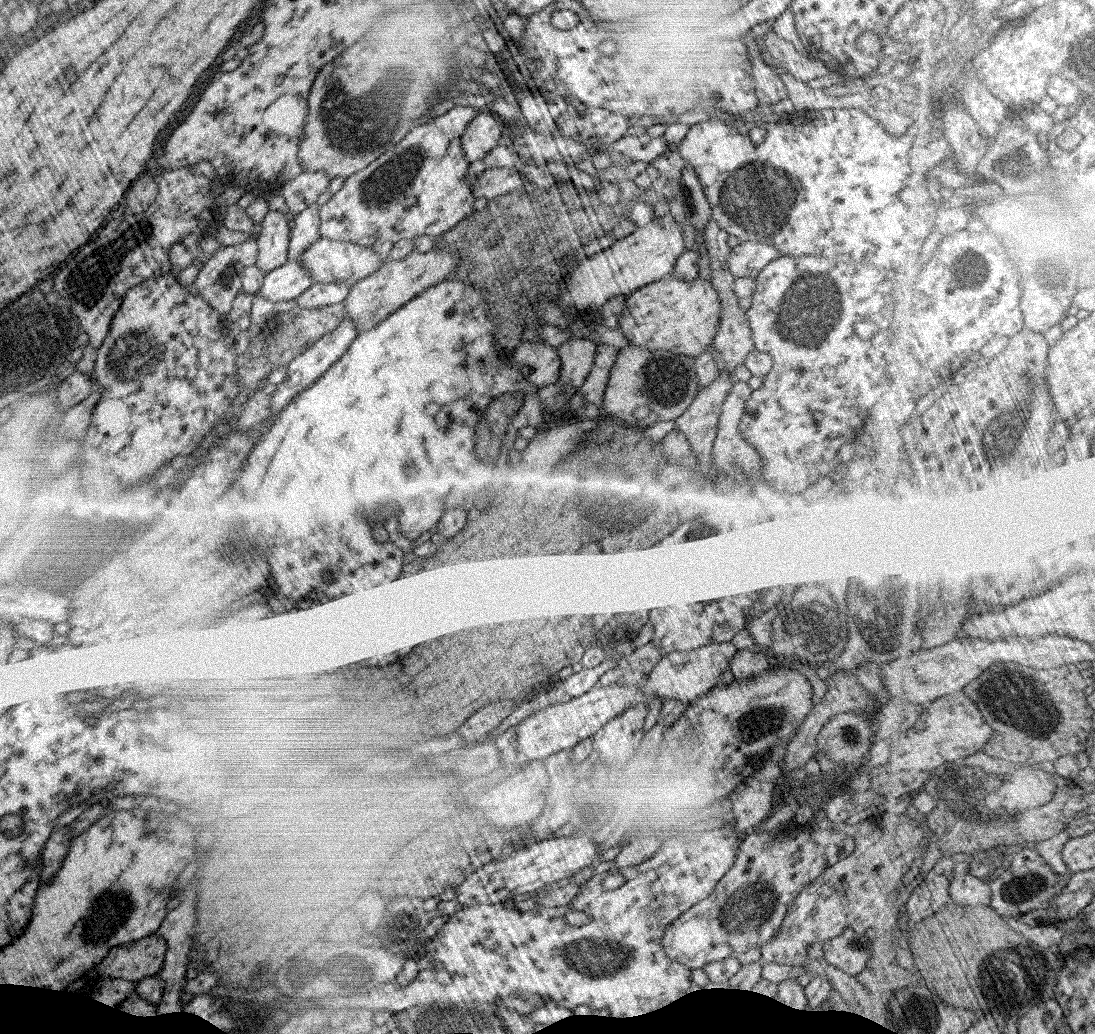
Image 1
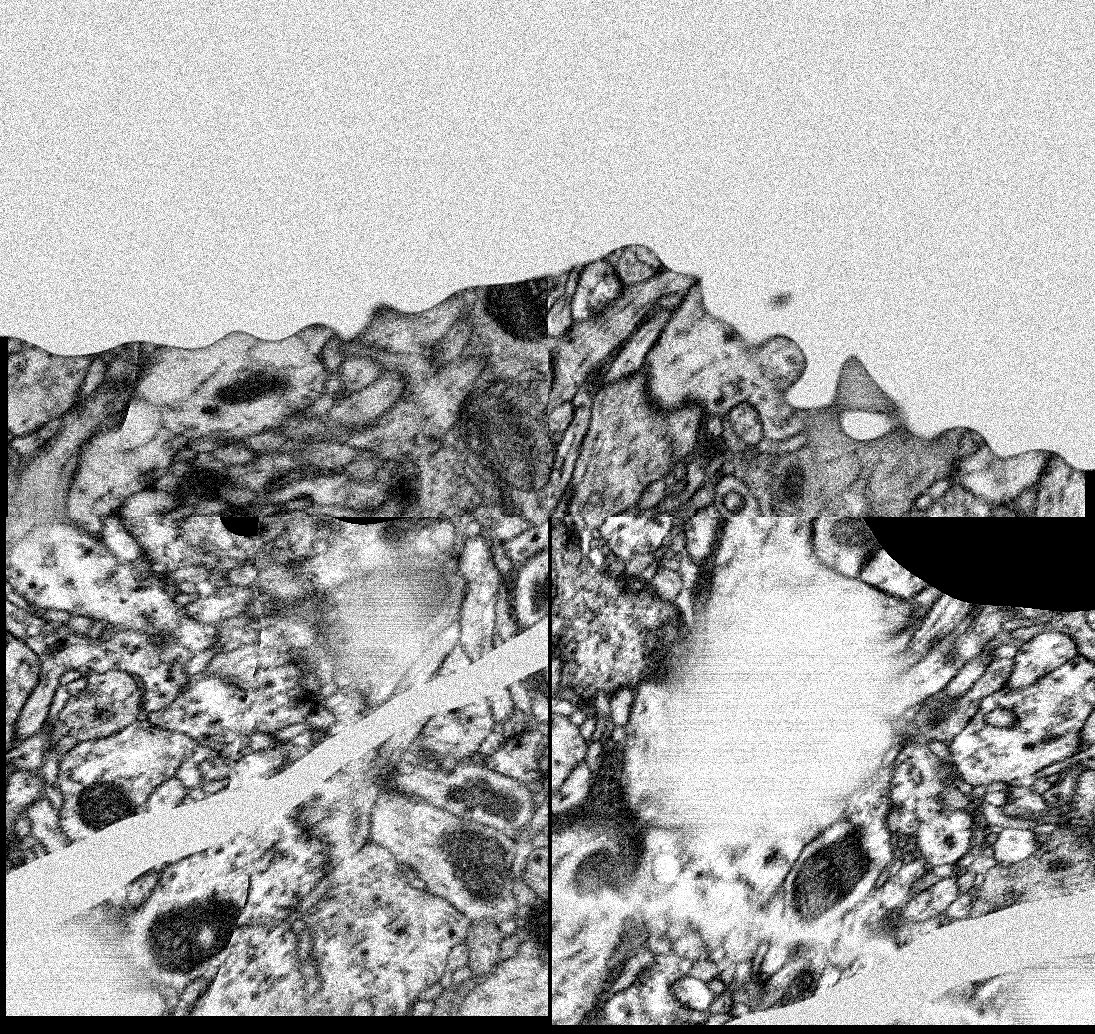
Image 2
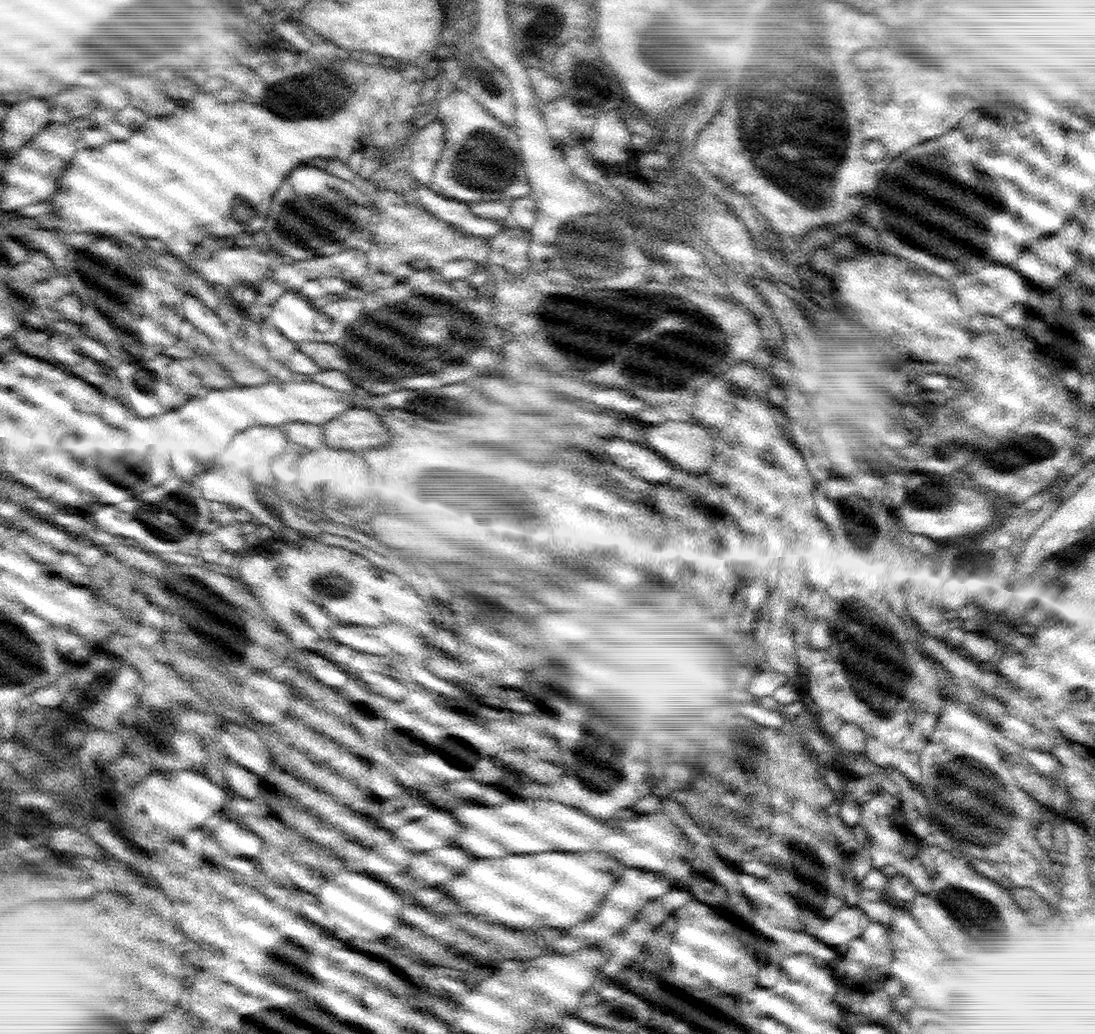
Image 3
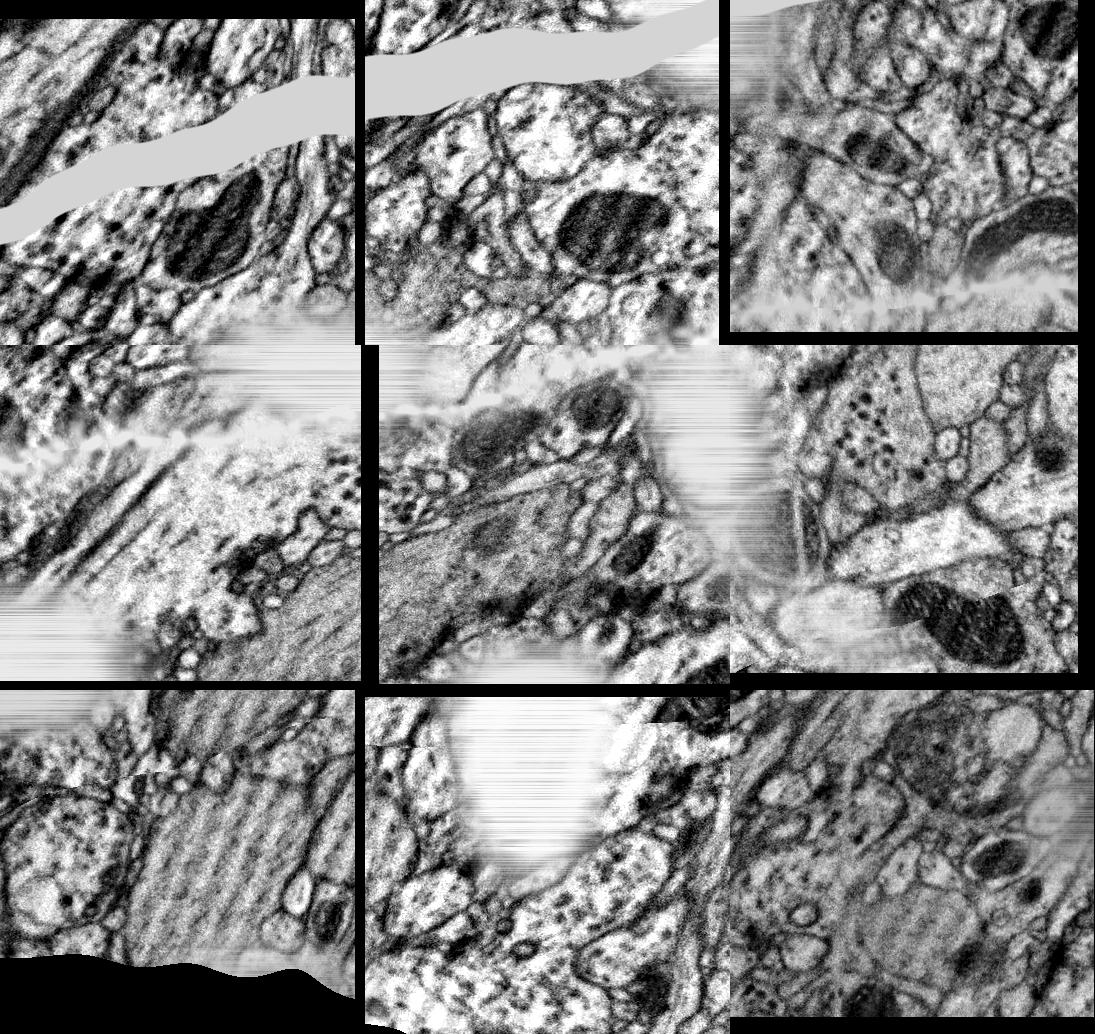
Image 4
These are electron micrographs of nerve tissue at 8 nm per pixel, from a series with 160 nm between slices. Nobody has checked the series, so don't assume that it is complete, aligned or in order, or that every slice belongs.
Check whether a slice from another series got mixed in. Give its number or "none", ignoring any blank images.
3

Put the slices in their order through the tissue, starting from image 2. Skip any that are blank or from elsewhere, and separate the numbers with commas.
2, 4, 1

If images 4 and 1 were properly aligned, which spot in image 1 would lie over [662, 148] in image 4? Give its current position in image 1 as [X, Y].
[819, 133]

